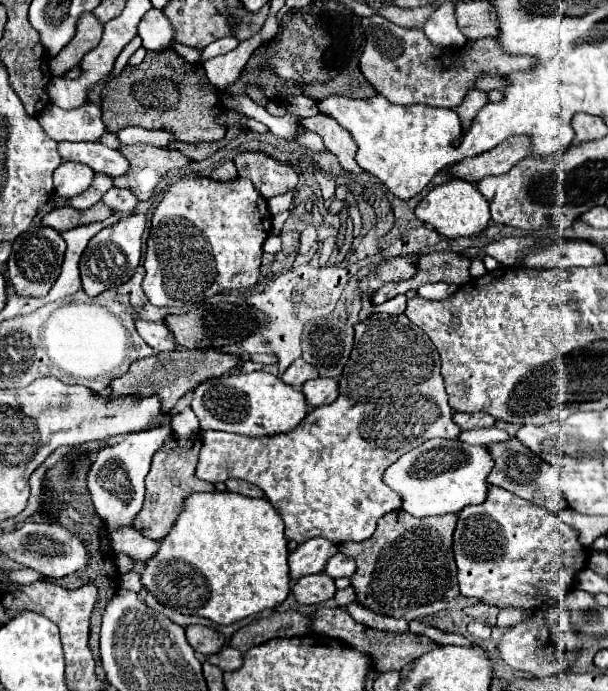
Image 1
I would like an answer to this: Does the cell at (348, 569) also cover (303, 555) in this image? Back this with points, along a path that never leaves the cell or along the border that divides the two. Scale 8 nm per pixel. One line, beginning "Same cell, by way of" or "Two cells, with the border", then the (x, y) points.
Two cells, with the border (324, 571), (324, 568), (326, 567), (326, 562), (328, 562), (328, 560), (332, 558), (334, 554), (337, 554), (339, 551)

